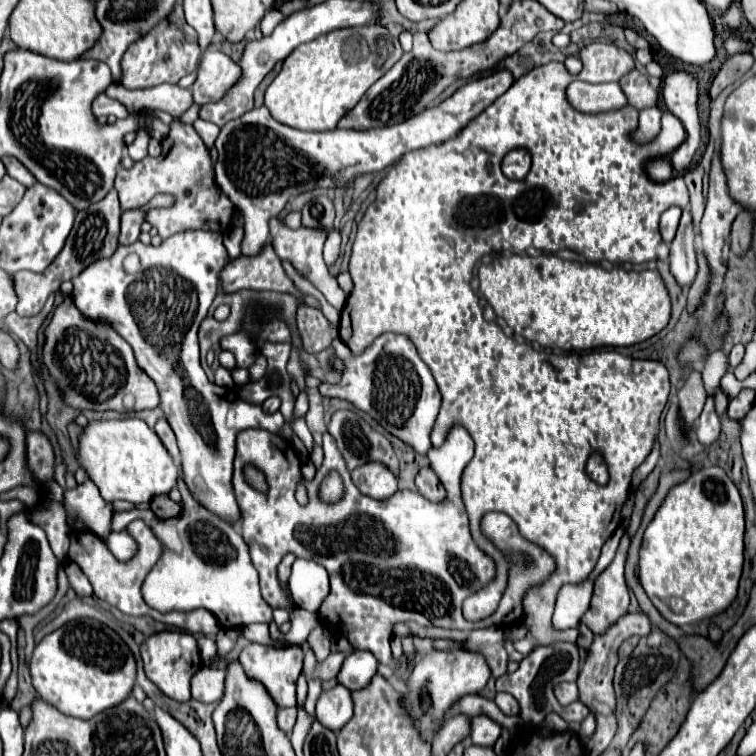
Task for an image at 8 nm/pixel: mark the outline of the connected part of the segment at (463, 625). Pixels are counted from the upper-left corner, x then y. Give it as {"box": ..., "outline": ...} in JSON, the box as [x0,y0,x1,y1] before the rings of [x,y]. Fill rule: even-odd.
{"box":[232,429,556,667],"outline":[[[244,429],[238,433],[238,439],[236,439],[232,487],[234,487],[234,495],[236,495],[236,501],[240,507],[240,515],[242,515],[240,531],[242,531],[244,541],[248,543],[251,561],[256,567],[256,571],[260,573],[262,597],[268,601],[268,605],[272,609],[288,609],[288,611],[292,609],[290,597],[280,587],[280,581],[276,577],[276,567],[286,553],[294,553],[296,557],[302,557],[302,559],[314,559],[330,575],[330,595],[320,605],[320,613],[322,613],[326,629],[330,627],[332,631],[338,631],[340,627],[344,627],[344,631],[340,631],[338,635],[344,635],[354,649],[366,649],[366,651],[374,653],[374,657],[384,665],[394,665],[394,667],[398,665],[392,658],[390,646],[393,637],[392,630],[396,623],[414,621],[414,623],[420,623],[426,627],[432,625],[432,627],[442,627],[442,629],[472,631],[472,629],[480,629],[480,627],[490,627],[490,625],[510,627],[510,625],[516,625],[522,621],[522,615],[524,615],[522,597],[526,595],[526,591],[542,585],[542,581],[548,579],[550,573],[554,573],[556,561],[542,547],[532,545],[528,539],[524,539],[516,523],[504,513],[484,515],[482,529],[511,560],[508,589],[494,615],[490,615],[482,621],[476,621],[476,623],[470,623],[462,617],[462,601],[468,597],[468,593],[474,593],[474,591],[486,587],[496,575],[494,559],[486,557],[486,553],[472,539],[468,513],[466,513],[466,507],[462,501],[462,489],[460,489],[462,471],[466,469],[466,465],[470,463],[472,455],[474,455],[474,441],[470,439],[470,435],[462,433],[462,429],[458,429],[454,433],[454,437],[450,437],[450,453],[446,453],[448,497],[442,503],[432,503],[432,501],[424,499],[418,491],[396,491],[394,497],[390,497],[386,501],[374,501],[374,499],[358,493],[354,483],[350,481],[350,471],[346,469],[342,455],[338,453],[338,447],[334,445],[334,437],[330,437],[326,433],[322,447],[324,447],[324,463],[318,469],[316,477],[306,483],[310,503],[306,507],[300,507],[298,501],[294,499],[294,489],[296,489],[296,483],[302,479],[301,462],[293,446],[284,437],[268,433],[264,429]],[[246,463],[256,465],[266,475],[266,481],[270,485],[270,489],[266,493],[258,493],[256,489],[252,489],[246,483],[244,473],[242,473],[242,467]],[[330,471],[338,471],[342,477],[342,483],[344,483],[344,495],[338,503],[322,503],[322,499],[318,497],[320,483],[322,483],[324,475]],[[523,554],[530,556],[529,564],[523,563]]]}

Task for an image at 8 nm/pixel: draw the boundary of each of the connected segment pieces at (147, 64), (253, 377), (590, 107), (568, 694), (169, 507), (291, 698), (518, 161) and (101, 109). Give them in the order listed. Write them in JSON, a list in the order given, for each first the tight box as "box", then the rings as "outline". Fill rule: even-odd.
[{"box":[122,3,200,89],"outline":[[[176,3],[172,13],[162,19],[156,27],[152,27],[146,35],[142,35],[138,41],[134,41],[122,59],[122,85],[126,89],[146,89],[160,83],[172,83],[176,85],[184,75],[196,71],[196,63],[200,57],[198,47],[198,33],[186,23],[182,5]]]},{"box":[248,357,266,383],"outline":[[[260,357],[256,359],[256,363],[248,369],[248,373],[250,373],[250,381],[254,383],[254,381],[260,381],[266,372],[266,361],[264,358]]]},{"box":[566,81,626,113],"outline":[[[572,81],[566,87],[566,99],[580,113],[606,113],[626,107],[626,95],[618,83],[592,85],[584,81]]]},{"box":[554,683,578,705],"outline":[[[562,683],[562,685],[558,685],[558,689],[554,693],[556,693],[560,705],[570,705],[572,701],[578,699],[578,687],[576,687],[576,683]]]},{"box":[150,495,180,519],"outline":[[[154,495],[150,501],[150,509],[160,519],[170,519],[170,517],[176,517],[180,513],[180,505],[174,503],[168,495]]]},{"box":[238,643,304,707],"outline":[[[250,643],[248,647],[244,647],[238,657],[240,665],[244,667],[244,673],[250,679],[262,683],[278,707],[296,707],[296,679],[302,671],[302,659],[304,659],[304,651],[298,645],[272,649],[258,643]]]},{"box":[502,149,530,179],"outline":[[[526,149],[510,151],[502,161],[502,171],[510,179],[522,179],[530,169],[530,153]]]},{"box":[92,93,128,119],"outline":[[[100,93],[100,95],[96,97],[96,101],[92,101],[92,113],[94,113],[96,117],[100,117],[100,115],[104,115],[104,117],[114,115],[114,117],[118,117],[118,119],[128,117],[126,107],[124,107],[120,101],[110,99],[110,97],[104,95],[104,93]]]}]

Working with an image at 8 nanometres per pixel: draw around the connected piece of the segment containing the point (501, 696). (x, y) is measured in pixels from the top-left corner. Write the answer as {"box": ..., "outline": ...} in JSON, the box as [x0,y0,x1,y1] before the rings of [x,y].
{"box":[494,693,518,715],"outline":[[[496,693],[494,701],[502,709],[502,713],[506,713],[506,715],[518,715],[518,701],[514,697],[510,697],[508,693]]]}

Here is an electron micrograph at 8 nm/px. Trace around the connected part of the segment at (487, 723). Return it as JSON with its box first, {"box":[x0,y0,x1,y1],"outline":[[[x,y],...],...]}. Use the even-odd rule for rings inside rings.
{"box":[470,717,502,747],"outline":[[[474,717],[472,719],[472,733],[470,733],[470,741],[474,745],[482,745],[482,747],[492,747],[496,743],[496,739],[500,737],[502,727],[494,721],[490,721],[488,717]]]}

